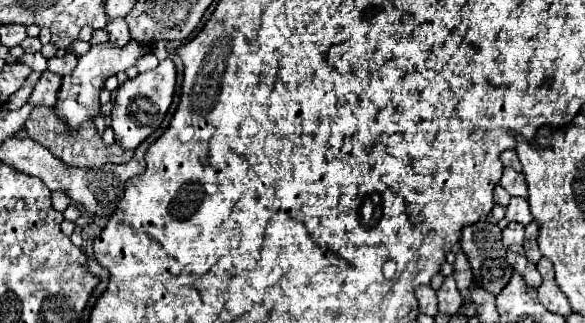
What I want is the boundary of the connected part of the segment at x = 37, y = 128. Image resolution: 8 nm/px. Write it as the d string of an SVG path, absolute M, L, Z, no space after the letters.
M34 107L26 125L24 125L24 129L26 129L30 139L48 147L48 151L54 157L58 157L62 163L66 163L68 167L88 167L88 169L92 169L92 167L100 167L104 163L126 163L134 155L134 151L122 149L116 143L114 145L104 145L102 139L96 137L94 123L90 127L82 127L82 135L78 135L78 137L66 135L62 131L62 123L58 123L58 117L54 115L52 107Z

